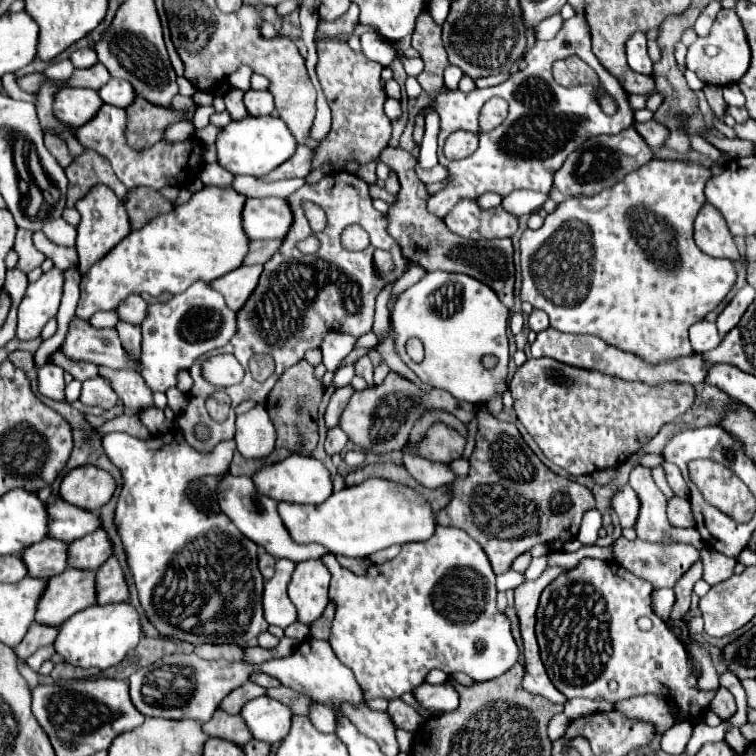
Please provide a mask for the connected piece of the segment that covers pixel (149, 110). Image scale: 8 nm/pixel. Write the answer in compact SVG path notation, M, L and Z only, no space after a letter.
M137 97L135 103L127 107L127 115L129 115L127 139L133 149L145 149L147 145L155 145L157 141L163 139L165 129L171 123L185 119L183 111L153 105L143 97Z

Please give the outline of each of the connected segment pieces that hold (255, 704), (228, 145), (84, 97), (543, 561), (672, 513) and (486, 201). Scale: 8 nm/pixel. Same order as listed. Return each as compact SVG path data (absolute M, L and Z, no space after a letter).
M257 697L243 707L241 717L253 731L255 739L273 745L289 733L293 713L283 703L273 701L271 697Z
M267 115L267 117L245 117L241 121L231 121L217 137L217 157L219 165L231 171L233 175L253 175L253 177L265 177L265 173L271 173L277 165L293 157L297 149L297 141L287 129L285 121L279 117Z
M65 87L55 95L55 115L59 121L67 125L81 127L87 121L97 115L97 109L101 109L101 97L93 89L75 89Z
M544 555L539 558L533 558L530 566L525 571L525 579L536 579L538 578L547 567L547 556Z
M675 496L667 502L667 516L672 518L671 524L679 528L690 528L695 526L691 513L690 502L686 498Z
M483 193L481 197L479 197L479 201L477 201L477 205L481 207L481 209L493 209L493 207L497 207L501 203L501 195L497 195L497 193Z

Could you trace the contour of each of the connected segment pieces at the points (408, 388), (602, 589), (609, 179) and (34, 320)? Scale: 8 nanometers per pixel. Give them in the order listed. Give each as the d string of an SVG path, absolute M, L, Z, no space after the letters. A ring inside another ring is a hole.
M389 371L383 385L355 391L355 395L351 397L349 405L345 407L345 411L341 415L339 425L347 433L347 437L355 445L363 447L365 451L387 453L387 451L401 449L403 445L407 445L411 427L427 411L447 411L447 413L455 415L457 419L461 419L463 423L469 423L475 417L473 405L469 405L465 401L457 401L443 389L431 389L429 393L423 393L415 383L407 381L405 377L401 377L395 371ZM419 405L421 405L421 411L419 411Z
M583 559L577 567L559 575L551 585L545 587L537 609L535 631L547 675L567 699L587 697L587 699L605 699L617 703L633 695L655 693L663 695L667 703L677 705L677 713L681 719L687 717L695 719L709 707L717 691L701 691L697 687L697 675L689 667L685 645L669 629L669 625L653 613L651 607L653 591L655 589L653 585L649 585L649 581L635 577L615 561L601 561L601 559ZM639 617L649 617L653 621L653 627L649 631L639 629L637 625ZM657 661L663 661L663 667L657 667ZM611 681L617 681L615 691L609 689Z
M633 125L617 135L591 137L577 151L573 151L563 163L563 167L555 173L555 187L565 195L591 197L617 183L621 177L625 177L625 173L635 171L645 163L649 163L653 155L655 155L653 149L645 143L645 139L635 131Z
M51 267L35 283L29 283L27 293L19 305L17 337L29 341L39 337L43 325L57 315L63 293L63 271Z

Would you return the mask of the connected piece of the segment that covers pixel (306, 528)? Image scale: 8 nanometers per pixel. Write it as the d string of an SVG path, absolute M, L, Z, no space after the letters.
M371 477L333 493L321 505L279 503L279 515L297 543L321 543L335 555L367 557L391 545L427 541L435 533L435 513L429 501L411 487Z

